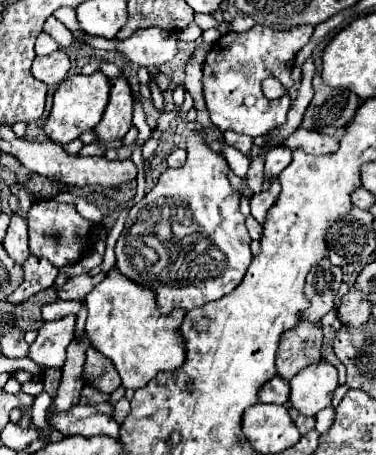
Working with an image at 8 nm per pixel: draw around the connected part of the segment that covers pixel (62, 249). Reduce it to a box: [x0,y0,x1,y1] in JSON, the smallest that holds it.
[28,203,94,267]

